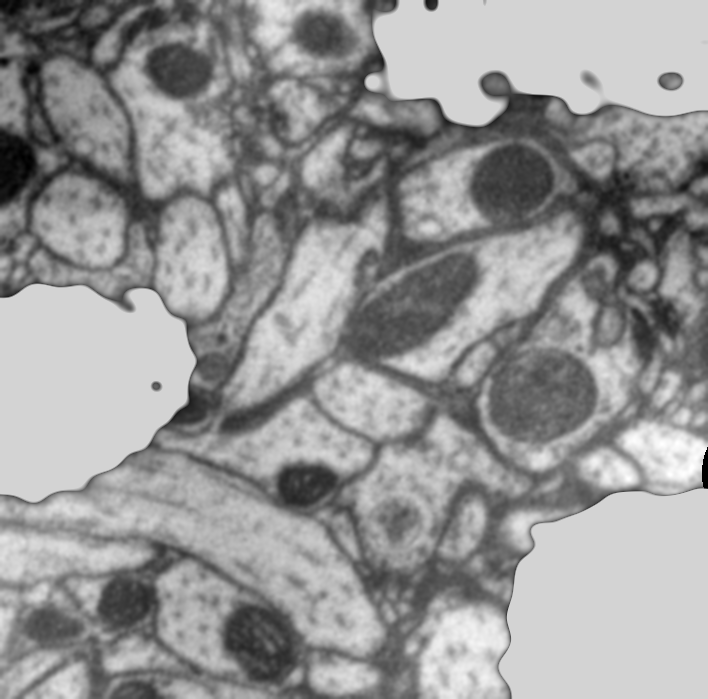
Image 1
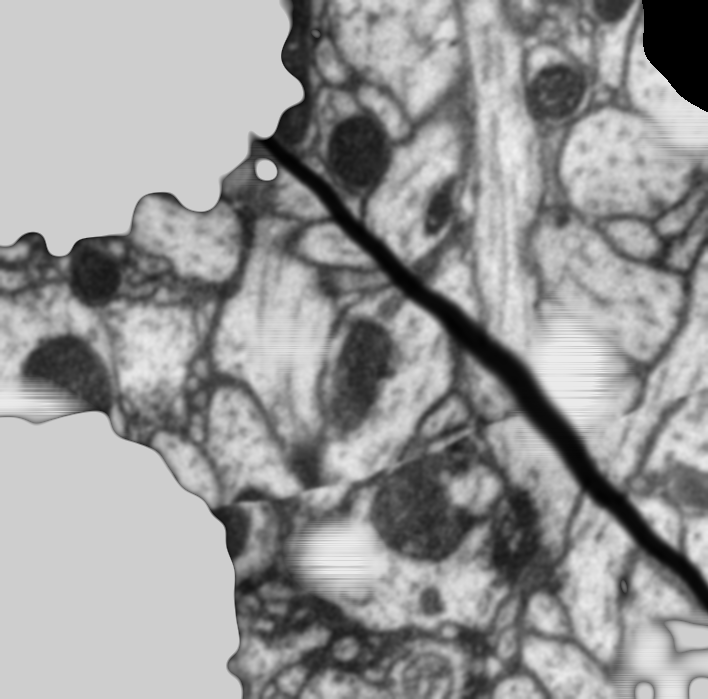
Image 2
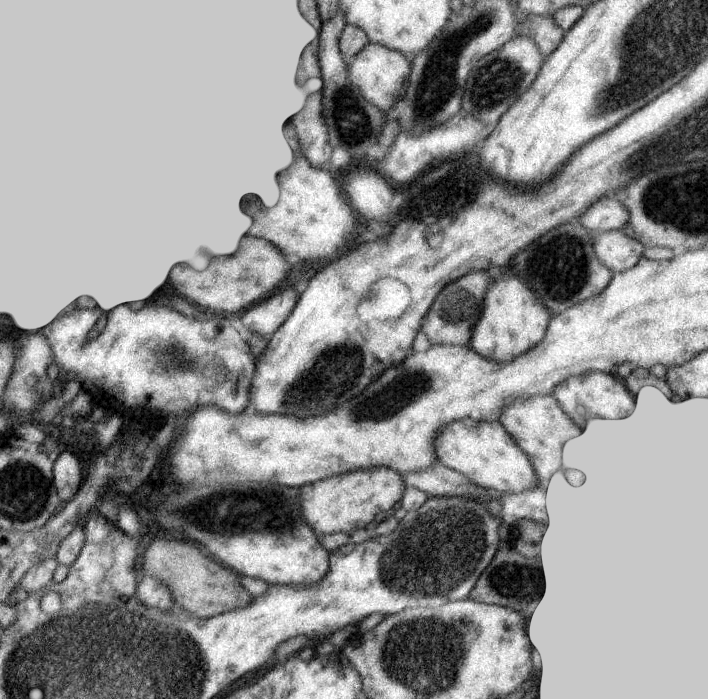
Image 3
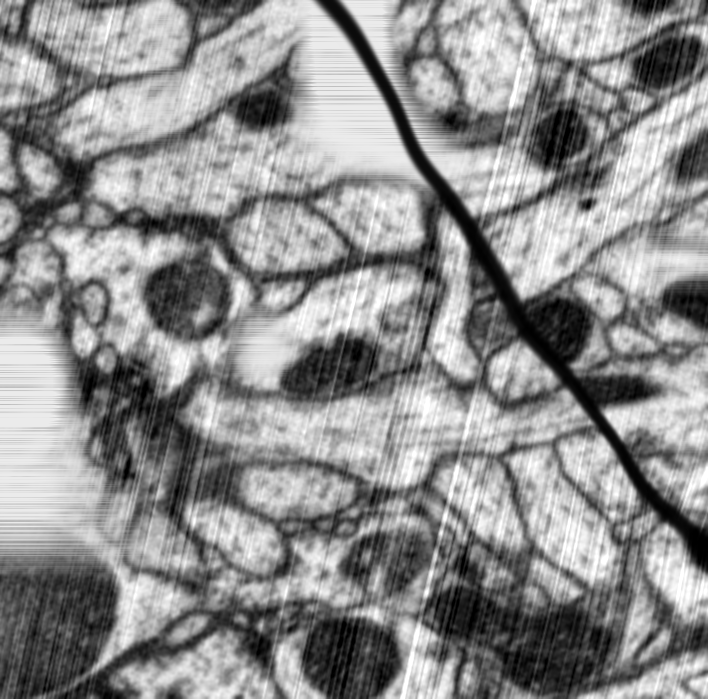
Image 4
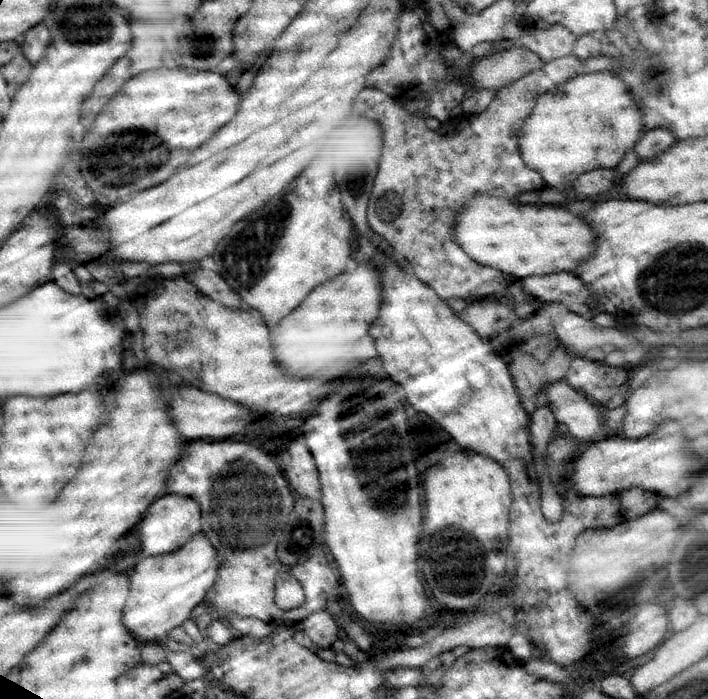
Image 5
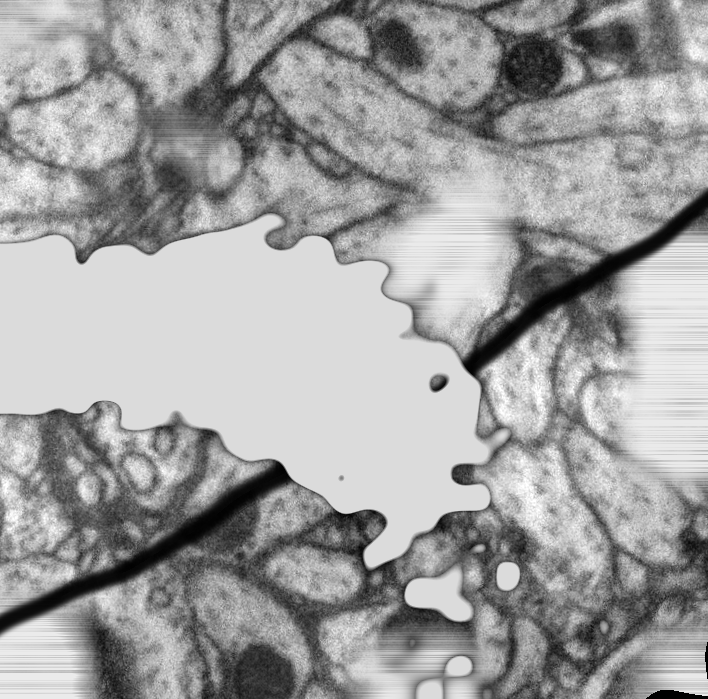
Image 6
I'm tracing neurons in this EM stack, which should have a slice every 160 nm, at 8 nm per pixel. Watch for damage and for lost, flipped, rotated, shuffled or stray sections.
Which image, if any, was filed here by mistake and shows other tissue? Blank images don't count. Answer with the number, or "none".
none

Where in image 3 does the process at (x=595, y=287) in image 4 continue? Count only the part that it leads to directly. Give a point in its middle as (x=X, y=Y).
(x=608, y=215)

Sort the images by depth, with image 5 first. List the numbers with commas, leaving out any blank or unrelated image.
5, 1, 6, 2, 4, 3

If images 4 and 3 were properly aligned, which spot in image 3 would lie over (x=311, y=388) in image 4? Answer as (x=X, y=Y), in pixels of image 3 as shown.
(x=315, y=408)

